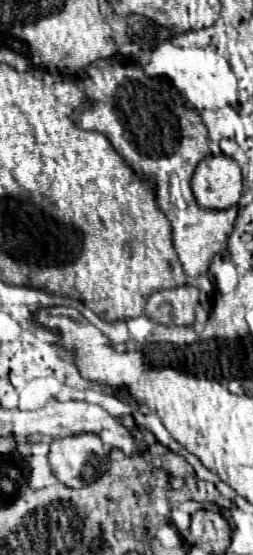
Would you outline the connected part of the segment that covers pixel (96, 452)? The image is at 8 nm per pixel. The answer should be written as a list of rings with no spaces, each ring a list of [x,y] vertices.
[[[94,434],[56,438],[50,444],[48,462],[56,478],[68,488],[92,484],[108,470],[104,444]]]

